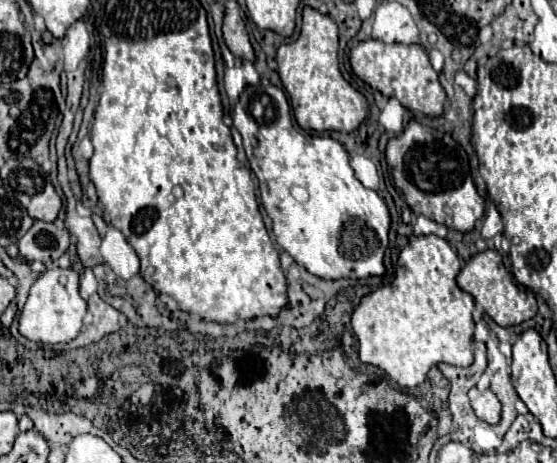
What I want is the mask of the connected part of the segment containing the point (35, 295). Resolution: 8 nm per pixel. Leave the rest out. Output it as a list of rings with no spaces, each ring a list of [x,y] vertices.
[[[49,269],[31,287],[19,315],[19,333],[37,343],[67,343],[79,335],[87,303],[79,295],[79,275],[73,269]]]

